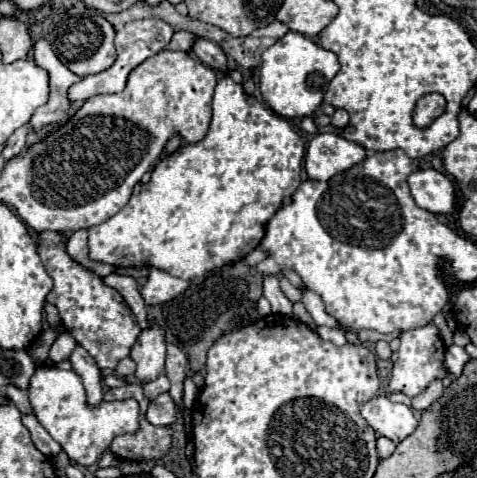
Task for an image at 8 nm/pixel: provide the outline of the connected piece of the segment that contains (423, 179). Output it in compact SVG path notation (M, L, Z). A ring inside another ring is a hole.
M418 169L408 175L408 187L418 207L430 213L452 213L456 191L452 181L436 169Z

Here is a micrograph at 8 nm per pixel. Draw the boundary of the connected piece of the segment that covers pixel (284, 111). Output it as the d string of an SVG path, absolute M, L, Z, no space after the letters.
M288 31L272 47L268 47L261 56L260 91L270 109L286 119L306 117L316 111L322 103L328 83L338 73L340 63L332 51L318 47L314 41L306 39L302 33Z

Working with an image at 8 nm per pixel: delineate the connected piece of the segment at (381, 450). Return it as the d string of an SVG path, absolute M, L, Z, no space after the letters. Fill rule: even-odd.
M378 437L378 457L380 457L380 459L390 457L390 455L394 453L394 449L396 449L394 441L390 441L388 437Z

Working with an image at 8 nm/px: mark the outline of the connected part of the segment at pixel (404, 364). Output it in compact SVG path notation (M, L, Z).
M434 323L420 327L420 329L400 333L400 341L402 343L398 349L398 361L392 367L392 377L388 383L390 391L402 391L408 397L416 397L416 395L424 393L432 381L452 377L452 373L444 365L446 347L444 347L444 341L440 337L440 329Z

